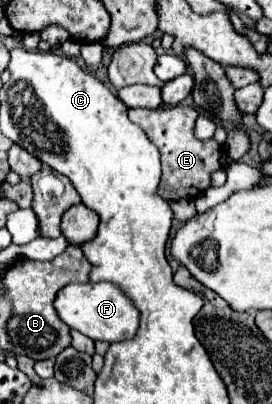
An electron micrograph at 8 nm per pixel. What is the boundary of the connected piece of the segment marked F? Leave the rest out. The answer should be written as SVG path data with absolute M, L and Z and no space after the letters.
M71 283L65 285L55 299L55 309L63 323L67 323L71 329L81 331L83 335L91 337L93 341L123 341L131 339L137 333L139 327L139 313L131 305L131 299L123 295L123 291L117 285L111 283Z

